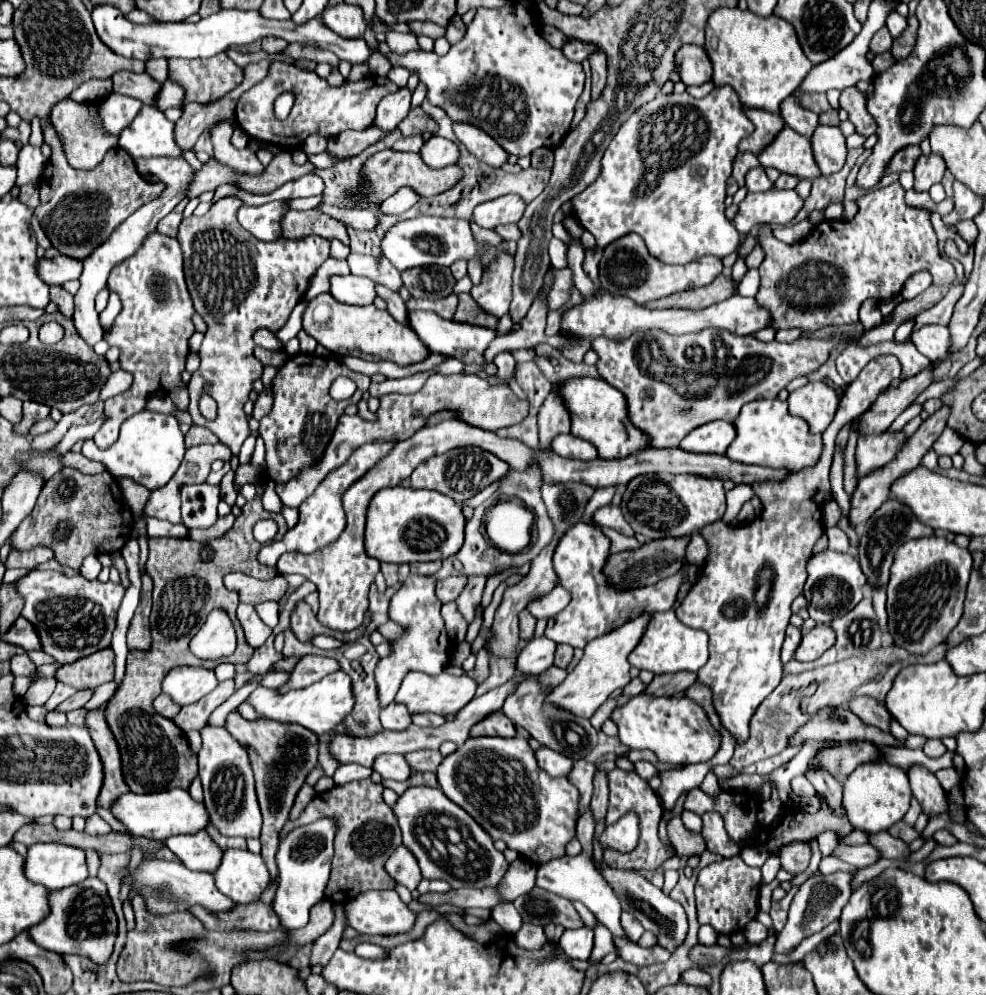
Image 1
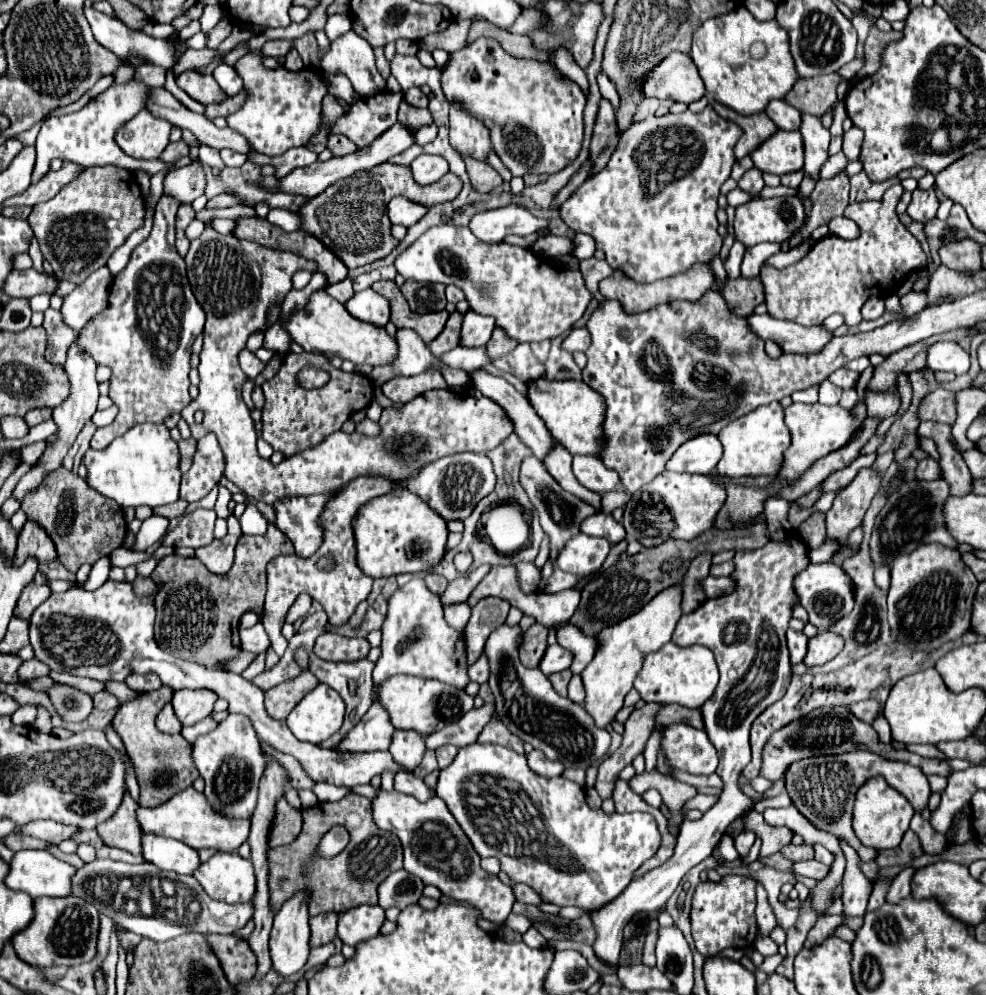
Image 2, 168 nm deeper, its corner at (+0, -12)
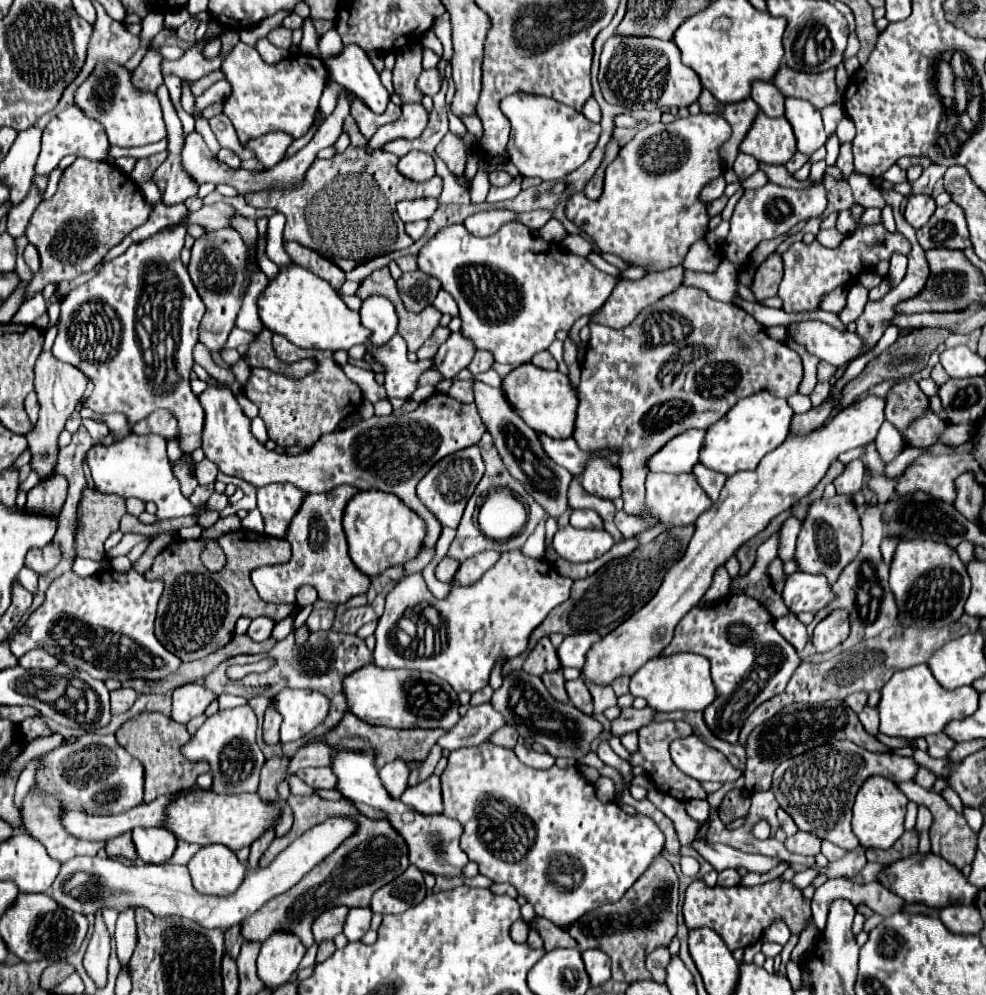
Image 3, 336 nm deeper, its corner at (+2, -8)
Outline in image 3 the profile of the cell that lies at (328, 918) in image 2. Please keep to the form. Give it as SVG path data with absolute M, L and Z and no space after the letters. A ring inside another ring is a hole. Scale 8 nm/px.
M338 906L338 908L322 912L322 916L318 916L312 924L314 940L316 942L332 940L336 934L340 934L342 926L344 926L344 920L346 920L346 914L348 914L346 906Z

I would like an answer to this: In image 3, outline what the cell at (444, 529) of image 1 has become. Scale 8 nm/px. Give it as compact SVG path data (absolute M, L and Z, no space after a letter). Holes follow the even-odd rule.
M380 490L358 492L348 502L342 524L350 558L366 576L376 576L386 568L414 560L422 550L422 540L426 538L426 522L412 508L406 508L398 496Z

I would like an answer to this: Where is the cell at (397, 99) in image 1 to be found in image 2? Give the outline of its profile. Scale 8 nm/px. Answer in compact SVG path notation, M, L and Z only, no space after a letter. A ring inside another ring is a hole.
M410 88L404 92L408 104L416 106L416 108L422 108L422 106L428 106L428 96L420 90L420 88Z

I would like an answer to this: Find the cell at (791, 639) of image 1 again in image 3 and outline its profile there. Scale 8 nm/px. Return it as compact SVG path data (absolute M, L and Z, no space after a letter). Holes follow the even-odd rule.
M788 614L784 618L776 620L776 630L796 648L796 652L802 652L806 642L808 642L808 634L806 634L806 626L794 616Z

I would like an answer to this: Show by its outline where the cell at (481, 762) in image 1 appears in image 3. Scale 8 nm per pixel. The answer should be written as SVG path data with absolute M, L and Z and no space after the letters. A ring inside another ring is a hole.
M492 742L480 744L478 748L458 748L458 750L450 752L448 766L442 772L442 800L444 800L444 814L458 820L464 826L460 846L468 854L468 858L480 866L480 874L484 874L492 882L512 884L518 890L518 894L524 896L534 906L536 916L544 916L560 928L570 926L572 922L576 922L582 914L590 912L592 908L598 908L606 902L618 902L626 894L626 890L642 876L642 872L654 862L654 858L664 850L664 836L662 836L662 830L654 824L654 820L648 820L648 816L642 816L640 812L630 816L630 814L622 812L622 808L618 808L614 802L602 804L596 798L594 786L590 782L586 782L574 766L564 768L564 770L558 766L552 766L548 770L532 770L532 768L524 766L512 750L498 748Z

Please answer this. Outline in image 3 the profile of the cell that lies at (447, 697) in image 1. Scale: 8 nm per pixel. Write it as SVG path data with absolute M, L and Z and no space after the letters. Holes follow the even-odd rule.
M374 664L362 666L344 678L348 708L368 724L390 728L444 728L450 730L458 720L458 694L454 688L430 672L382 670Z

